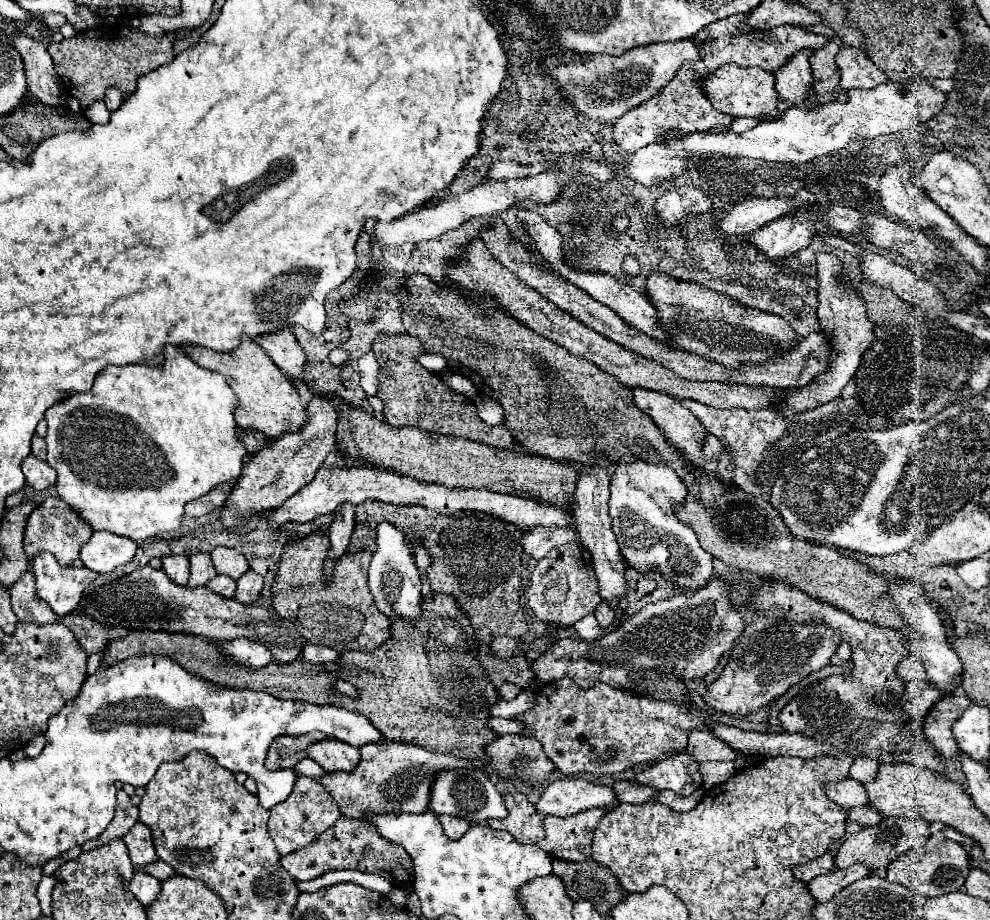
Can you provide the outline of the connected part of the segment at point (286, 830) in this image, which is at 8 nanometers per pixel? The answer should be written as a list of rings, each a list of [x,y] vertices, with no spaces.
[[[300,776],[294,784],[292,794],[270,810],[268,832],[270,832],[270,838],[274,840],[278,852],[284,856],[284,854],[296,852],[296,850],[304,848],[306,844],[310,844],[312,840],[316,840],[316,836],[320,836],[324,830],[334,826],[338,816],[340,816],[340,808],[336,804],[336,800],[330,796],[330,792],[314,778]]]

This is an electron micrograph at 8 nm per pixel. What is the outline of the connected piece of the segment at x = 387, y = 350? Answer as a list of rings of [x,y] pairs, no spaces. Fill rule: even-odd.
[[[382,334],[382,338],[378,336],[372,344],[372,350],[380,364],[378,398],[384,402],[384,418],[388,424],[416,426],[428,432],[470,438],[496,448],[512,448],[514,436],[504,424],[488,426],[482,422],[476,414],[476,406],[468,398],[450,390],[438,374],[428,372],[416,362],[416,356],[424,354],[424,344],[418,338],[412,338],[410,334]]]

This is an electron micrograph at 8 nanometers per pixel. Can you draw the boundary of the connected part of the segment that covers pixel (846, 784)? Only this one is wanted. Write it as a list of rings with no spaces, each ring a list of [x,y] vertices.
[[[844,778],[840,782],[826,782],[824,792],[828,794],[830,800],[834,800],[842,808],[852,808],[852,806],[862,806],[868,802],[866,790],[858,780]]]

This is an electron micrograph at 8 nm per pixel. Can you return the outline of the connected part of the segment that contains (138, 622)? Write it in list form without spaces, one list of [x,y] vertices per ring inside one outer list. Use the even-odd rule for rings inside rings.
[[[144,566],[132,574],[110,582],[96,590],[94,596],[84,596],[80,610],[98,622],[108,622],[112,626],[120,624],[134,630],[166,630],[166,632],[188,632],[196,636],[206,636],[212,640],[232,640],[236,636],[246,636],[264,644],[278,662],[294,662],[300,658],[306,640],[300,636],[296,626],[282,618],[274,608],[246,606],[234,598],[216,596],[208,592],[206,586],[186,588],[174,584],[162,570]]]

